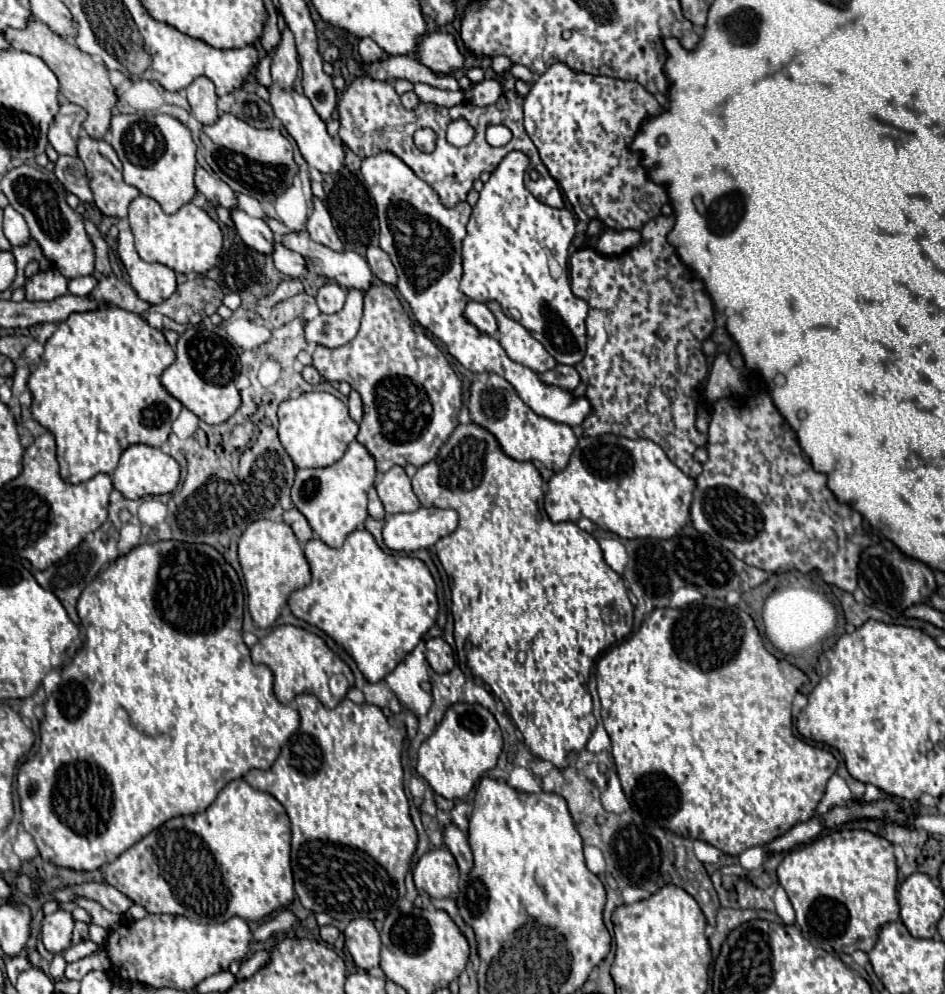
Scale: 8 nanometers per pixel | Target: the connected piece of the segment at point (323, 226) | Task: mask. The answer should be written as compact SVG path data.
M313 198L313 214L309 216L305 228L307 228L309 236L315 242L319 242L319 244L323 244L323 246L327 246L327 248L331 248L335 252L343 252L345 250L343 242L339 240L339 236L337 236L337 232L333 228L333 222L331 222L331 216L329 216L327 208L317 198Z

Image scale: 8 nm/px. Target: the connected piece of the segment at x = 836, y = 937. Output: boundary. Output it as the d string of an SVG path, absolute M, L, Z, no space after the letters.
M839 830L813 840L789 852L777 868L779 884L789 894L795 908L795 922L801 934L815 946L827 942L837 954L853 954L855 950L869 952L879 936L879 930L899 918L897 904L897 866L893 844L867 830Z

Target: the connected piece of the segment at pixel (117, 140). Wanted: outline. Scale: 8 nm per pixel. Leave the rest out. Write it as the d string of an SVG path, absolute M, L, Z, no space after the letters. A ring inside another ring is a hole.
M119 114L119 116L113 116L111 120L111 146L115 148L119 160L123 162L123 178L127 184L135 186L141 194L153 198L159 202L159 206L167 212L167 214L175 214L183 204L191 202L197 194L197 188L195 188L195 142L191 138L191 132L175 118L167 116L167 114L157 114L157 116L149 116L149 124L153 124L155 128L159 128L161 136L163 136L163 142L165 142L165 150L163 154L155 154L155 158L145 158L145 164L135 164L131 162L127 150L125 150L125 144L123 144L123 138L125 134L129 132L129 128L137 122L141 122L143 118L141 116L129 116L129 114Z

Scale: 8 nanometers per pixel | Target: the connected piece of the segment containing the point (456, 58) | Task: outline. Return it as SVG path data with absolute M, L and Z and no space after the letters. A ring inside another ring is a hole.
M433 32L419 44L417 58L437 74L453 74L463 68L465 56L459 50L455 36L447 32Z

